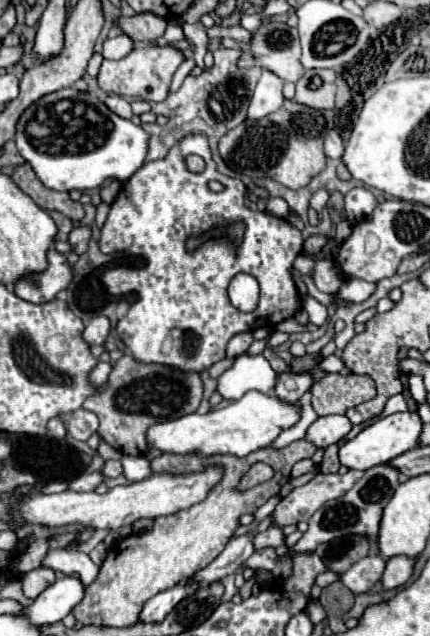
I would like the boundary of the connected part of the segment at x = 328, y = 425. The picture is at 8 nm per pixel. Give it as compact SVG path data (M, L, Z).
M326 415L318 417L306 433L306 439L312 441L316 447L328 447L332 443L338 443L344 439L352 429L352 423L346 415Z

